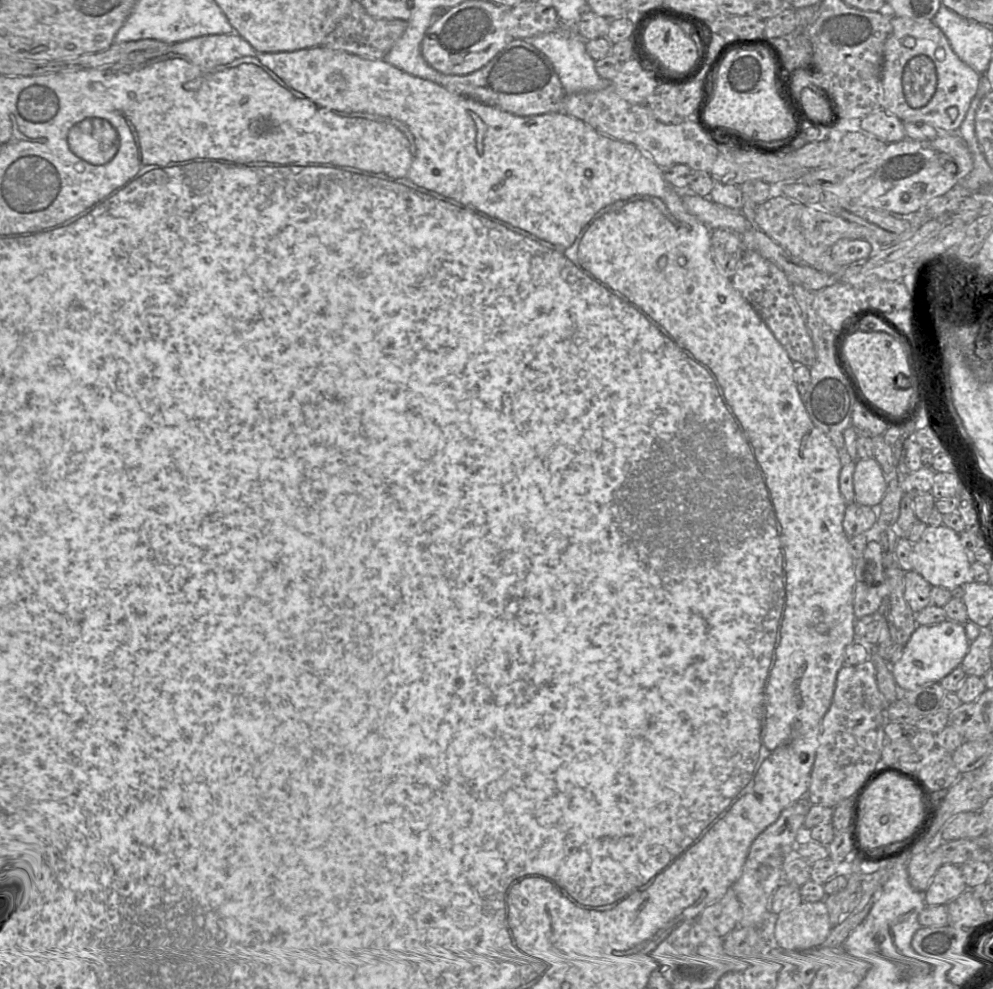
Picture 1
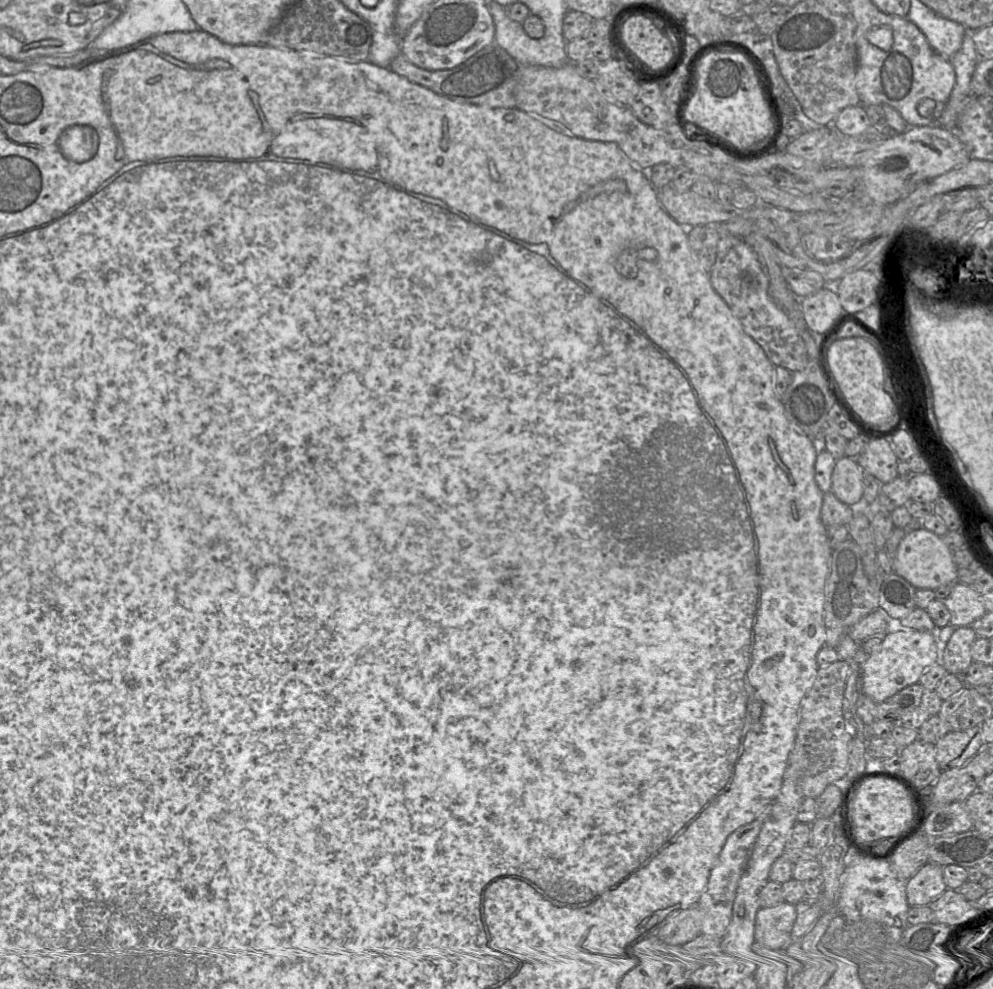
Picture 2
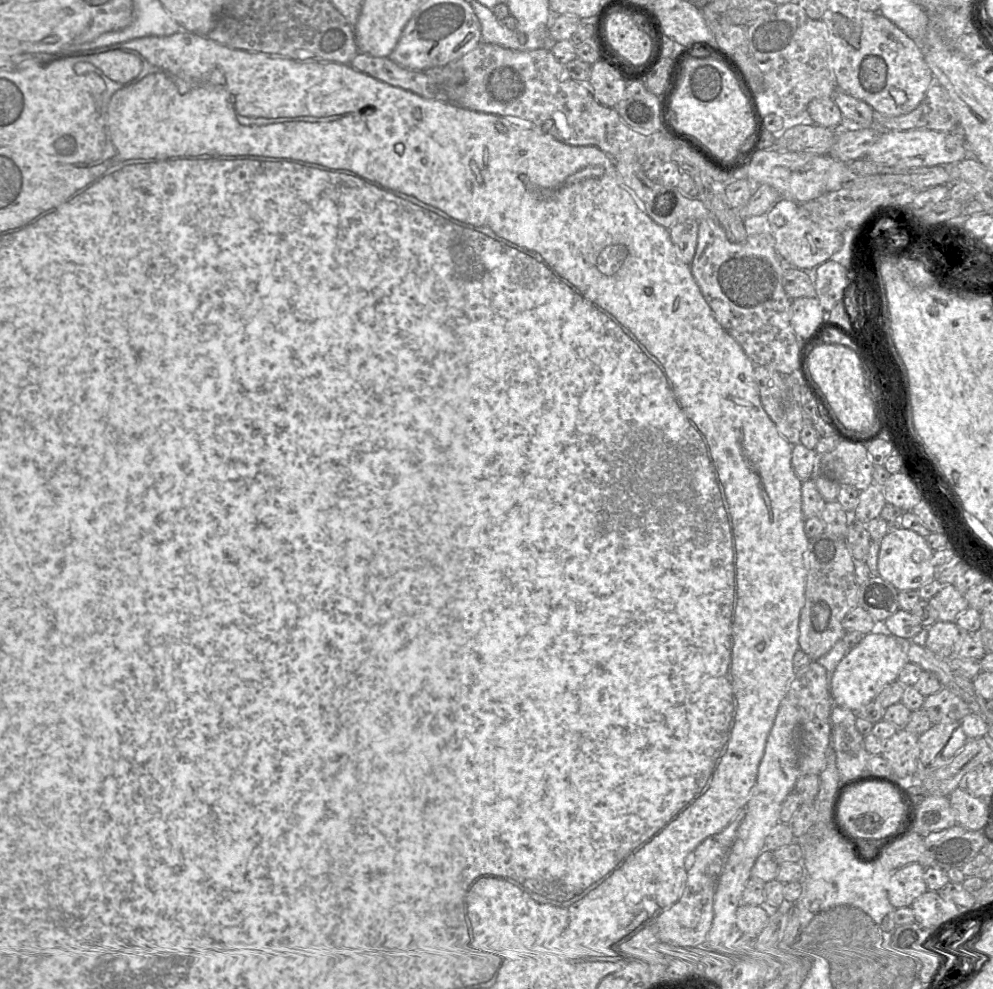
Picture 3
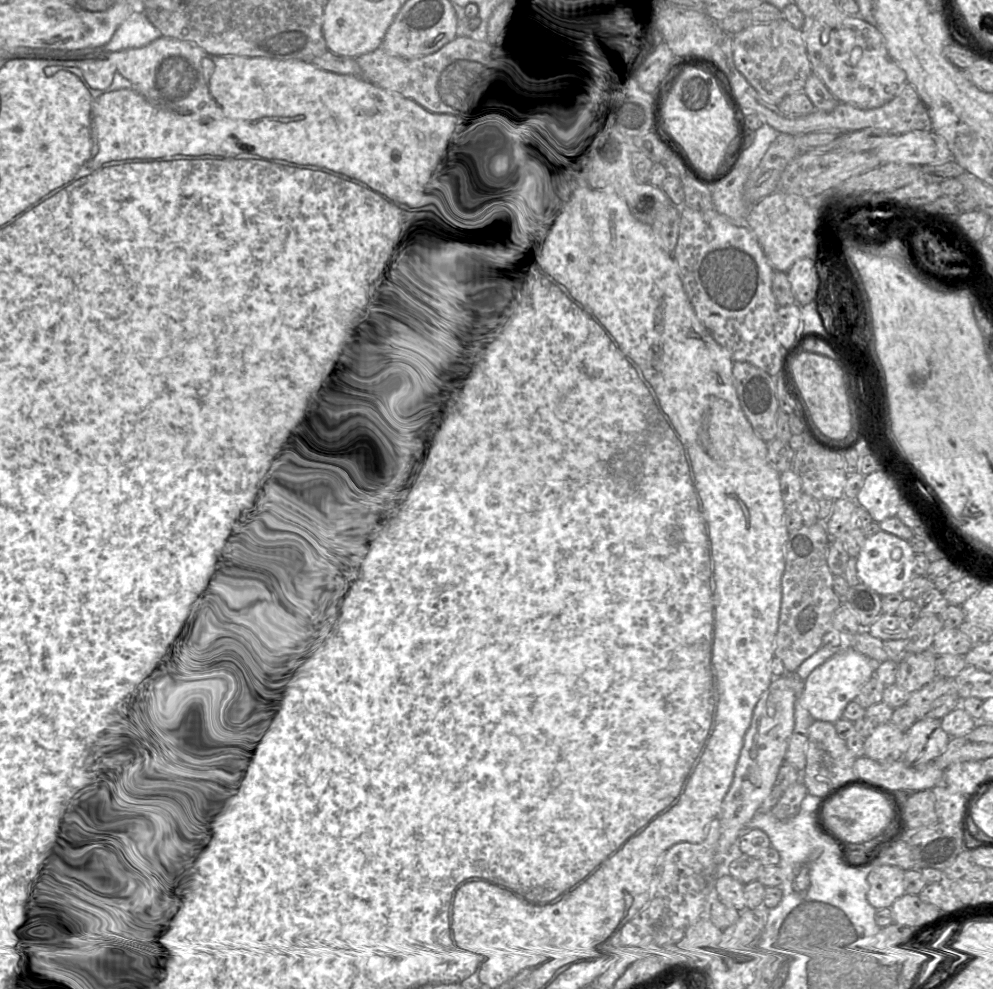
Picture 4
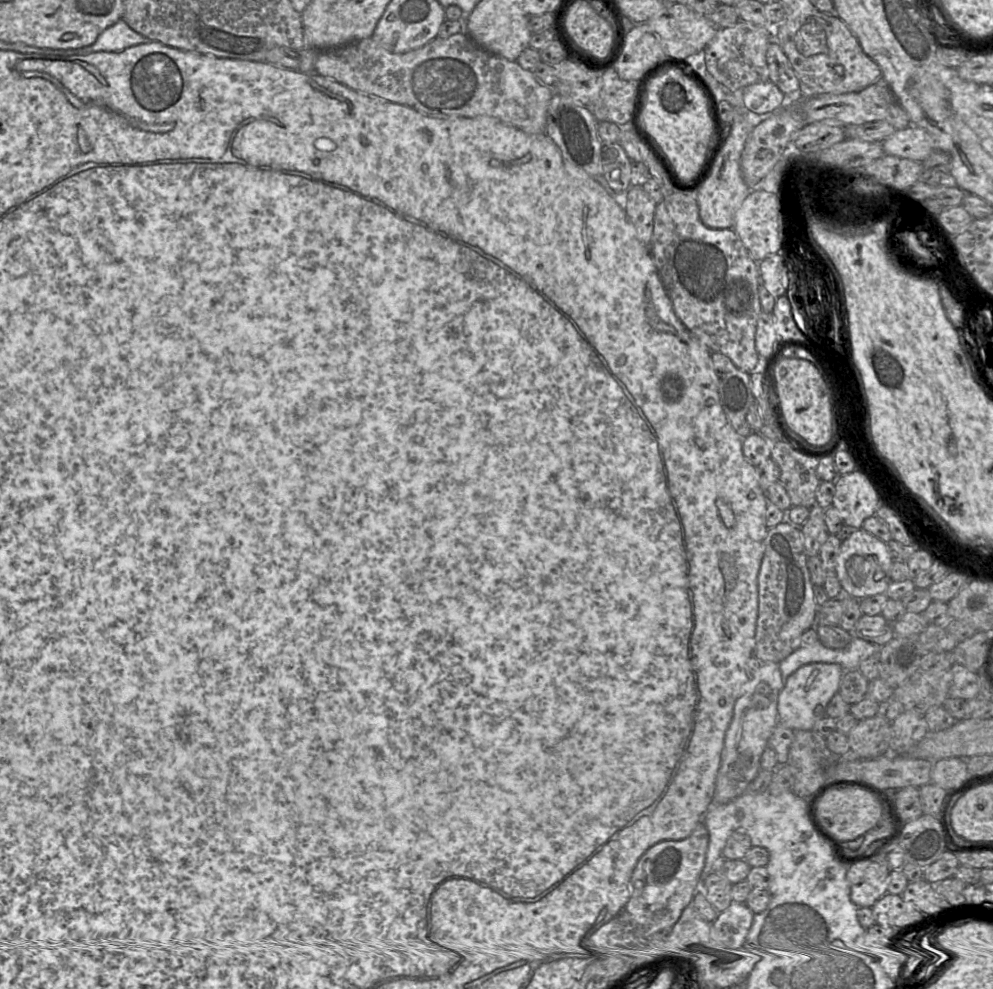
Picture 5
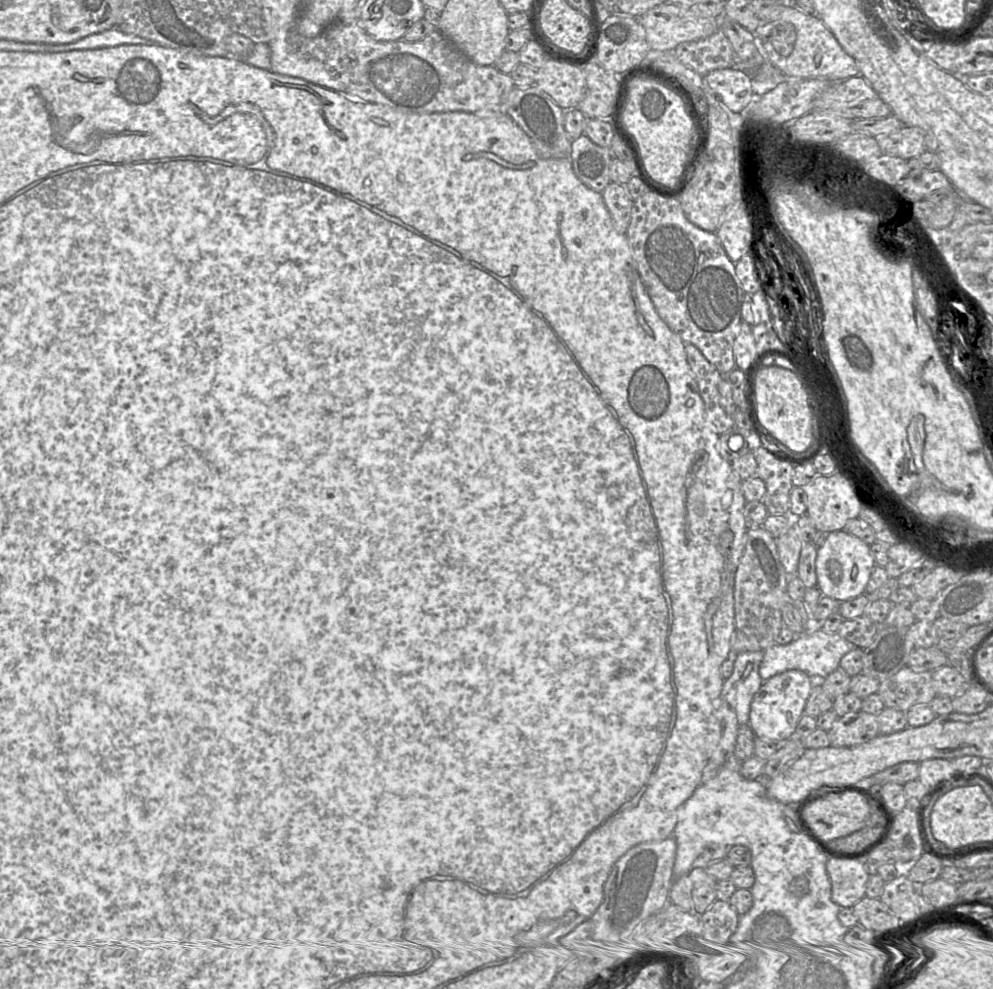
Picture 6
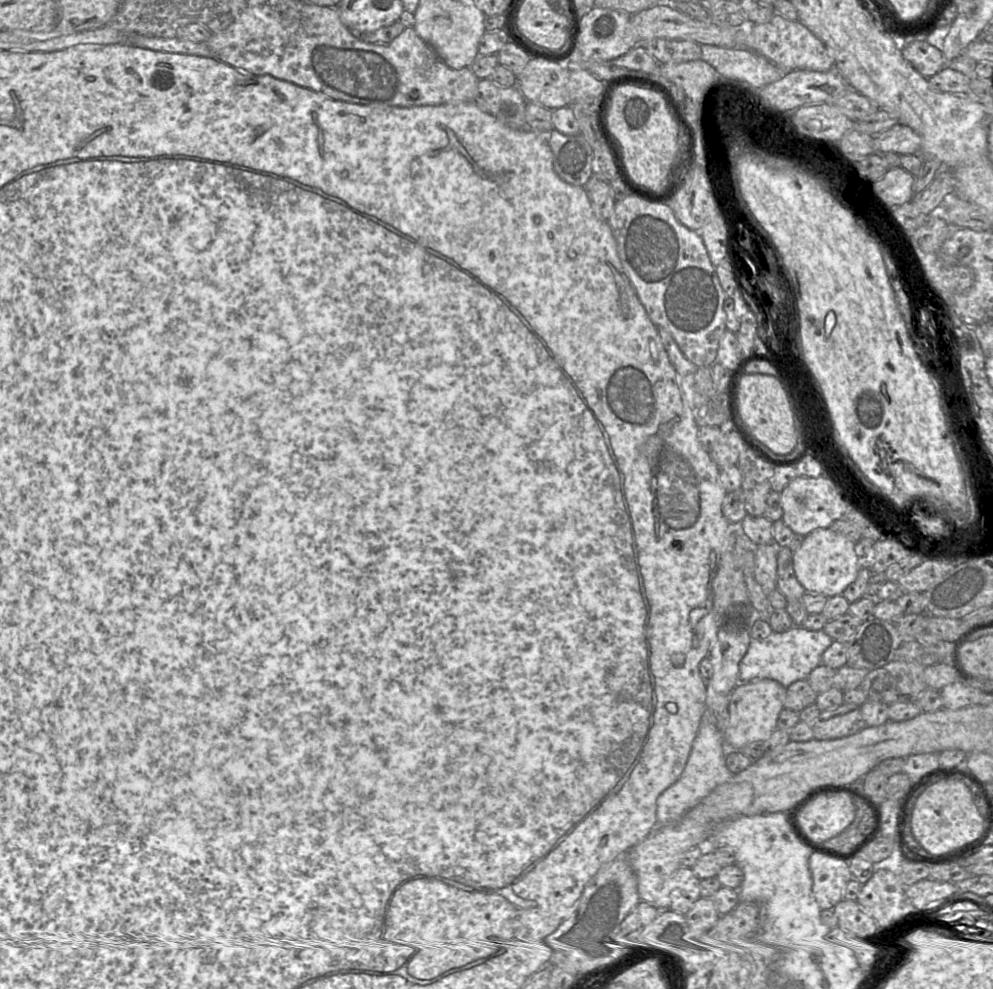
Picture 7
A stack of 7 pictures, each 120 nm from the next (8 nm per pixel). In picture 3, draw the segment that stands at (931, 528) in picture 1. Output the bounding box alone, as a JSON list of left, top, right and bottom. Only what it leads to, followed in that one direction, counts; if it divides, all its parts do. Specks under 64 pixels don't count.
[876,526,937,591]

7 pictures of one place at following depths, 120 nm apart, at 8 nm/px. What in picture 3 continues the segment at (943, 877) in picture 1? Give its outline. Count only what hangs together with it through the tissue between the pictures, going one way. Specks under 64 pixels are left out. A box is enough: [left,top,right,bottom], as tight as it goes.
[888,863,927,908]

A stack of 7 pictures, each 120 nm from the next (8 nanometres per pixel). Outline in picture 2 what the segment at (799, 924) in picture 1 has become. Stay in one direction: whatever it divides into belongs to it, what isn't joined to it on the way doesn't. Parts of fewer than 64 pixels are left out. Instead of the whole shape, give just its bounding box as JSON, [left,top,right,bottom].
[755,902,797,950]

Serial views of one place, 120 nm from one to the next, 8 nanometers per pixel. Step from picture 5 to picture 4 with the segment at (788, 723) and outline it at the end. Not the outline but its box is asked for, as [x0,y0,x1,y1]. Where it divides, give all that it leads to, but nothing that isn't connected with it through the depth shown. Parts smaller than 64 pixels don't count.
[797,648,878,723]

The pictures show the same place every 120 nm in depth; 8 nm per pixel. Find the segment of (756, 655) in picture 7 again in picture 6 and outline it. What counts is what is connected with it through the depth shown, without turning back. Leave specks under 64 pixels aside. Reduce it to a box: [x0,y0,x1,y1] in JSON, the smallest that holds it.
[759,631,856,681]

